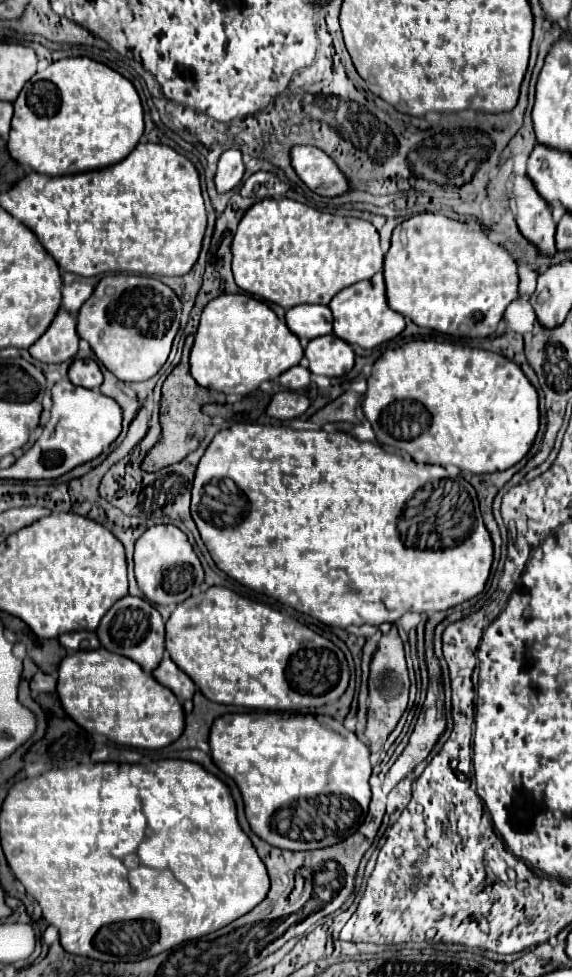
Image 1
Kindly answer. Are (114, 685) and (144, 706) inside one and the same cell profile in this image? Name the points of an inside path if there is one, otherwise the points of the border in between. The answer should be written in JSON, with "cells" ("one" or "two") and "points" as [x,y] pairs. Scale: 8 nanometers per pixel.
{"cells":"one","points":[[135,691]]}

